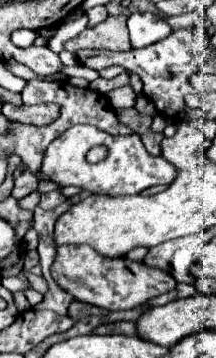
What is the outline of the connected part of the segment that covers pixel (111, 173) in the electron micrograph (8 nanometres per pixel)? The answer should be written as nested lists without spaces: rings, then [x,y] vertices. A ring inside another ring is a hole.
[[[75,125],[55,137],[51,145],[45,151],[43,157],[43,173],[57,185],[73,185],[81,187],[83,191],[95,193],[95,195],[109,195],[109,197],[119,197],[119,195],[137,195],[143,189],[151,185],[169,185],[177,171],[175,167],[163,159],[163,157],[151,157],[137,133],[133,135],[111,135],[103,133],[95,125]],[[95,145],[107,145],[109,155],[105,161],[93,165],[85,159],[87,151]]]

